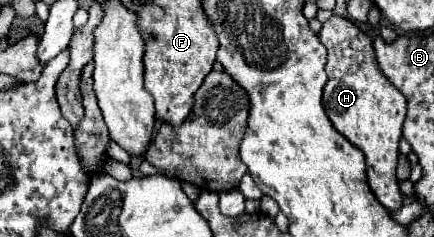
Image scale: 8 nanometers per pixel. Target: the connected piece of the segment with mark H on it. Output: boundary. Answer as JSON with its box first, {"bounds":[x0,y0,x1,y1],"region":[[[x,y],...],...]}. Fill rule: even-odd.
{"bounds":[319,16,407,210],"region":[[[331,16],[321,26],[319,40],[329,52],[329,60],[325,66],[329,82],[323,90],[325,112],[343,136],[363,150],[367,164],[367,182],[375,198],[387,210],[399,210],[403,198],[399,190],[399,180],[395,176],[395,168],[399,156],[401,128],[407,110],[405,96],[385,78],[385,74],[377,66],[371,38],[363,34],[351,20]]]}

